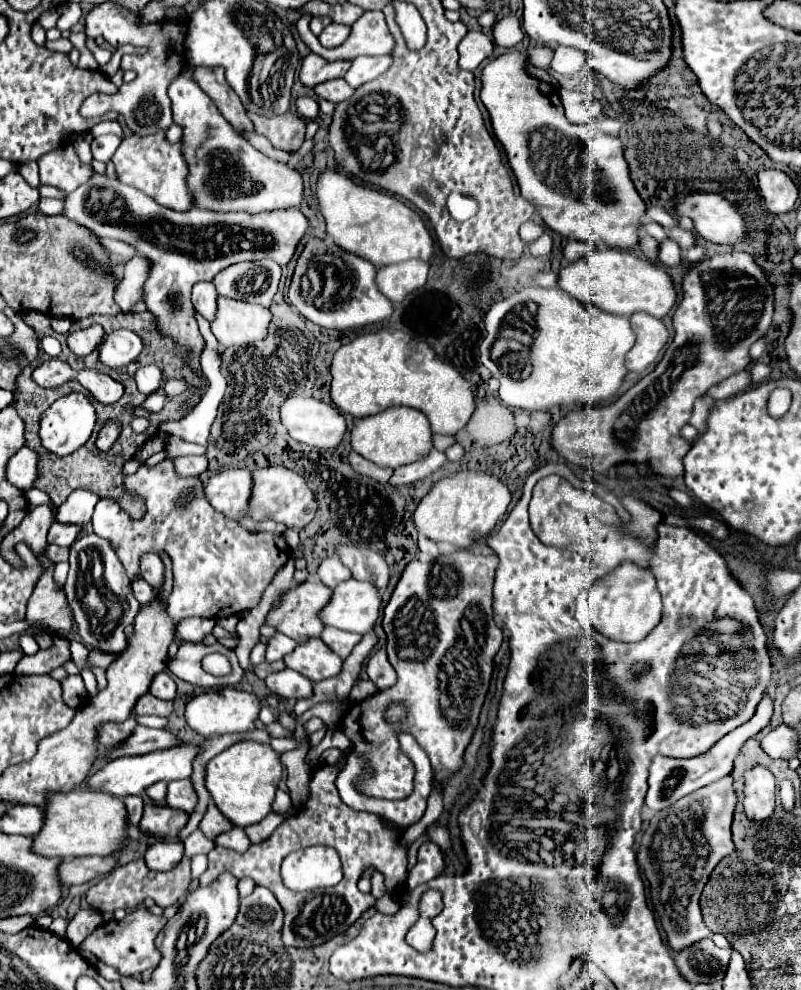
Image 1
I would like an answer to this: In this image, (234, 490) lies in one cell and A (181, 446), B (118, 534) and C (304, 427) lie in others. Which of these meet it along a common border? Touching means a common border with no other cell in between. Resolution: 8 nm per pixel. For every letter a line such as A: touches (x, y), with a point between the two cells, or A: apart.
A: apart
B: touches (232, 518)
C: apart

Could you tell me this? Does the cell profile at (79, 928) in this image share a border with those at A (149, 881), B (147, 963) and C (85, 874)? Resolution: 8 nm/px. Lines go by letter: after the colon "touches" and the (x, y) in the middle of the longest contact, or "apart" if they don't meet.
A: touches (93, 908)
B: touches (89, 934)
C: apart

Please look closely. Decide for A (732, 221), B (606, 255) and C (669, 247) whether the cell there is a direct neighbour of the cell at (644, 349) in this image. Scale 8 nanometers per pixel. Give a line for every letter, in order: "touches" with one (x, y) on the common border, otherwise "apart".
A: apart
B: touches (646, 313)
C: apart

